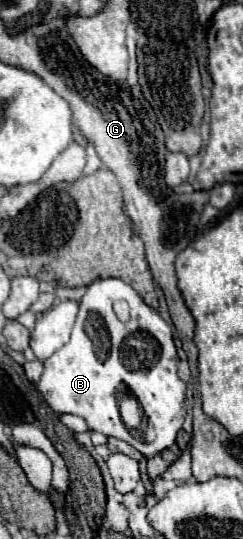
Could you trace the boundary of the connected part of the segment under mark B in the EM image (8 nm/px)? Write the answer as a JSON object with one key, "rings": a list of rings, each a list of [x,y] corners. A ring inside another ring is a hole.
{"rings":[[[97,279],[87,287],[79,301],[79,313],[69,343],[43,361],[45,371],[37,383],[37,389],[55,413],[79,415],[87,421],[91,431],[121,439],[149,459],[175,443],[187,415],[187,385],[177,375],[177,361],[179,357],[173,343],[173,331],[165,319],[151,309],[125,281]],[[113,305],[127,305],[127,315],[119,317]],[[123,359],[131,359],[131,363],[123,367]],[[143,369],[157,369],[157,391],[153,391],[153,395],[137,395],[143,391],[143,387],[153,387],[151,377],[147,377]],[[125,391],[137,399],[153,401],[153,407],[149,403],[147,409],[143,409],[143,417],[137,427],[127,427],[123,423],[119,403],[125,397]],[[147,421],[155,425],[153,429],[157,429],[157,435],[145,435]]]}

